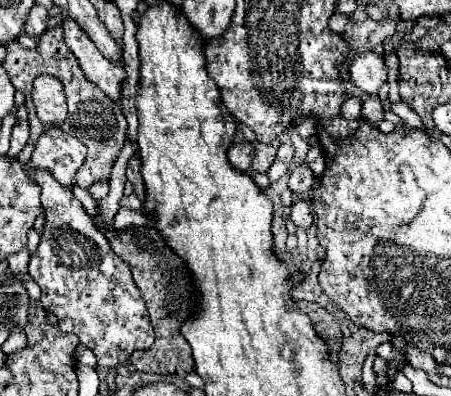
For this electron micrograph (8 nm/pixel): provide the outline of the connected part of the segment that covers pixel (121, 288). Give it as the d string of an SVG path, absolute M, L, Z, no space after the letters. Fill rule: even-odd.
M32 168L28 176L42 188L42 206L46 212L40 244L28 264L28 274L42 290L40 302L46 312L58 318L62 332L76 334L80 344L96 354L98 366L116 368L124 364L134 350L146 350L154 344L146 304L132 280L132 272L114 254L108 238L94 226L70 188L56 184L48 170Z

